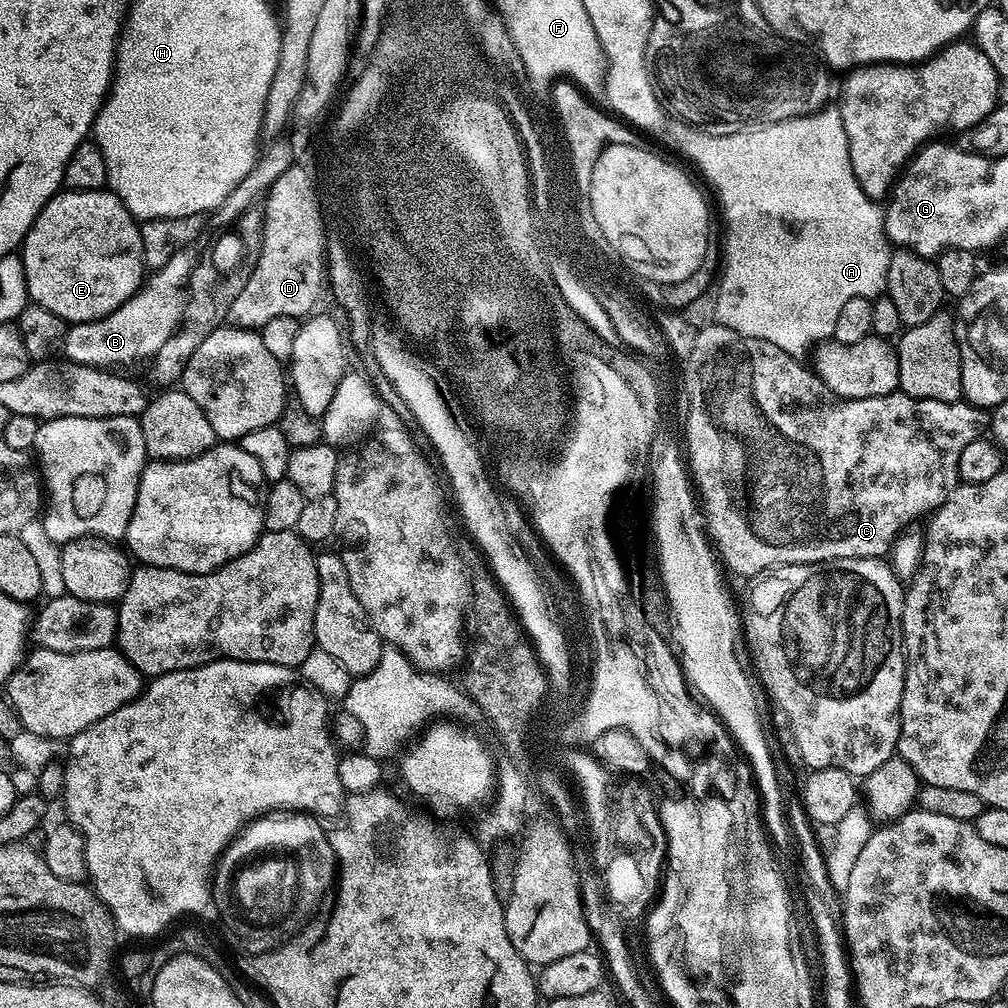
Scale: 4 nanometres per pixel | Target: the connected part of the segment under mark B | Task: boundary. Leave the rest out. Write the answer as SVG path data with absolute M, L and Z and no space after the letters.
M145 279L146 290L142 294L137 292L118 310L114 310L109 316L103 316L100 320L91 320L85 324L73 324L64 333L62 341L62 352L65 352L67 359L73 364L84 364L86 367L103 368L107 370L124 370L122 368L132 368L135 364L140 364L143 360L151 361L166 346L166 342L178 331L183 319L186 307L186 289L182 286L170 288L168 290L156 290L150 288L152 281Z

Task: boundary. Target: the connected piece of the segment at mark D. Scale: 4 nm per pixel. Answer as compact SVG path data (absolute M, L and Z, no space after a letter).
M289 166L263 197L264 233L260 236L260 253L256 256L256 265L251 265L248 280L242 286L242 294L230 302L227 323L234 328L258 330L271 322L273 318L295 316L304 318L313 311L320 291L326 288L326 261L324 222L320 212L318 188L312 185L312 176L304 166Z

